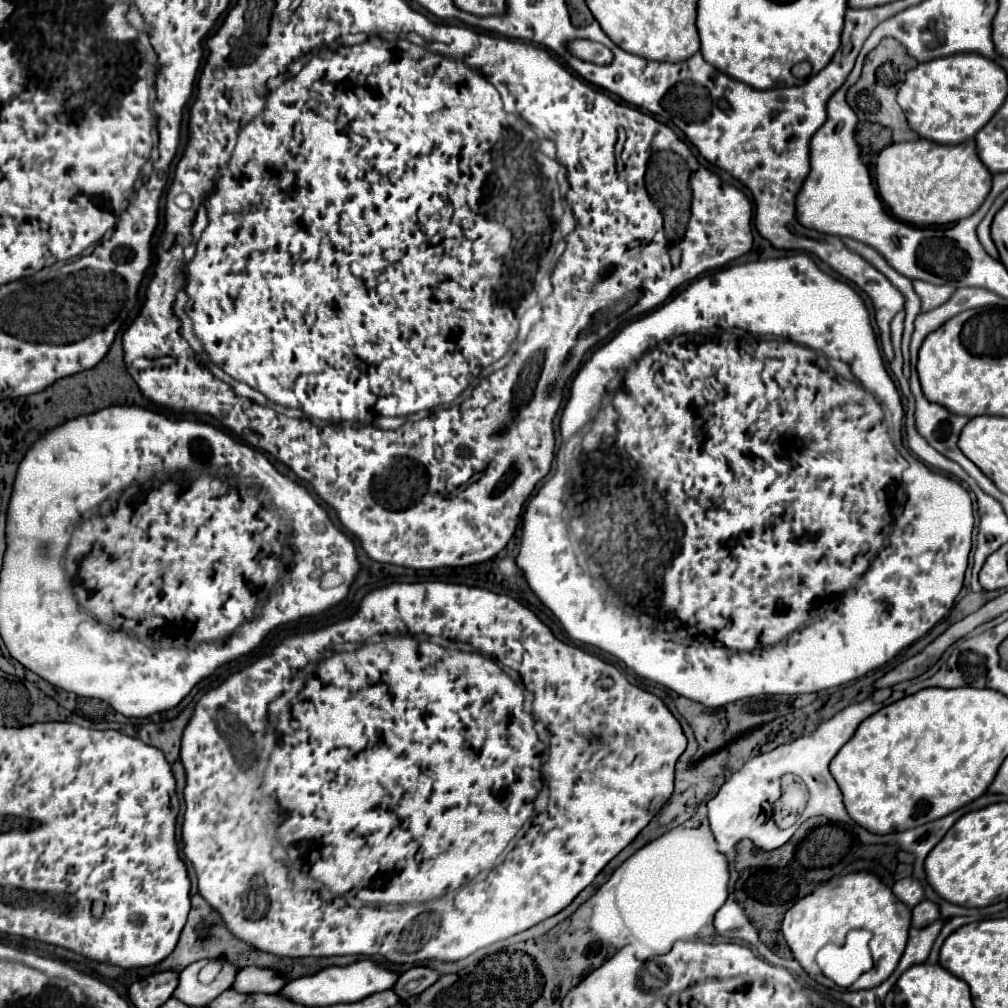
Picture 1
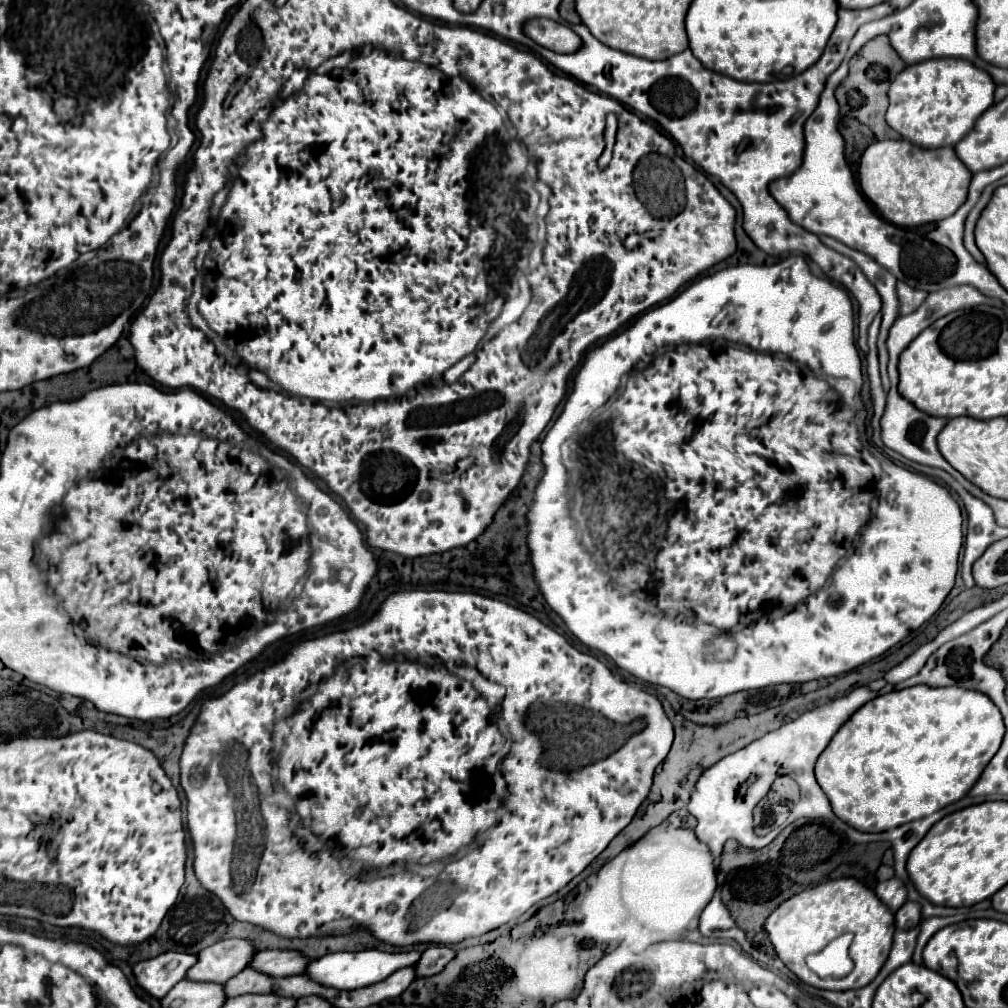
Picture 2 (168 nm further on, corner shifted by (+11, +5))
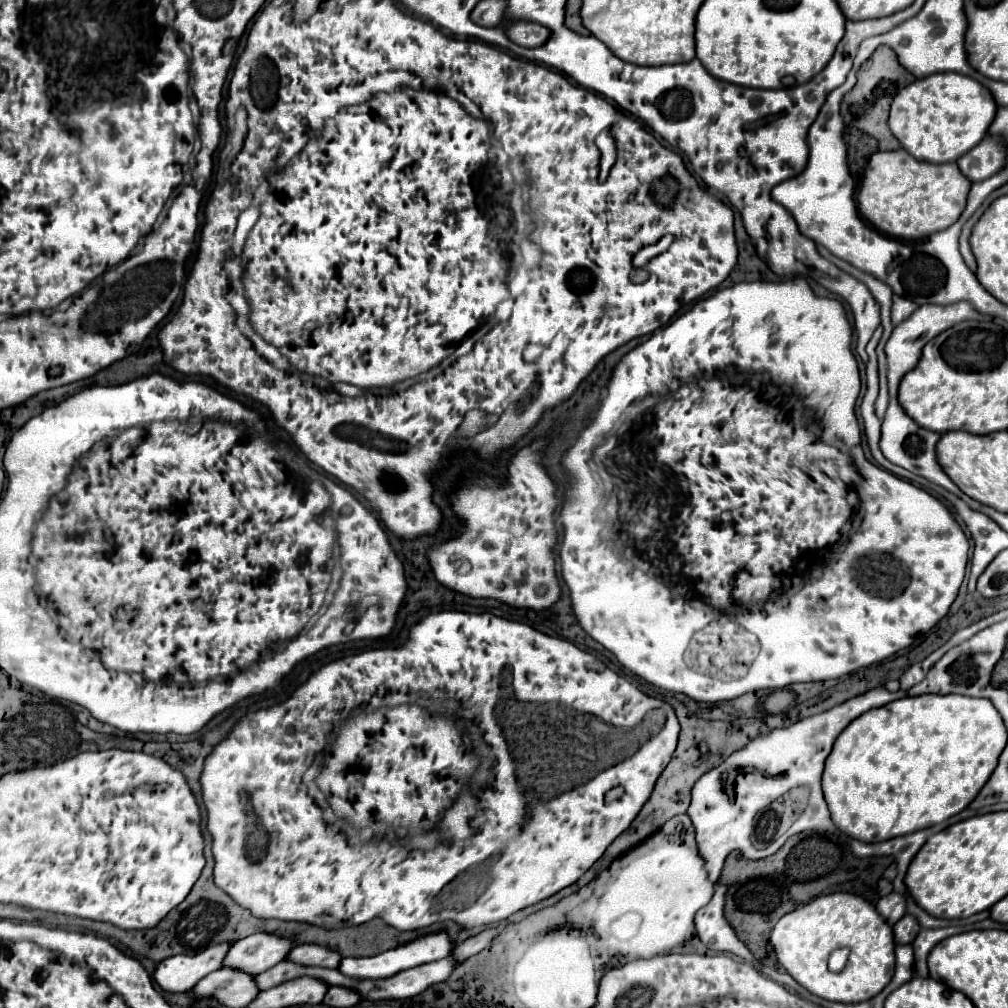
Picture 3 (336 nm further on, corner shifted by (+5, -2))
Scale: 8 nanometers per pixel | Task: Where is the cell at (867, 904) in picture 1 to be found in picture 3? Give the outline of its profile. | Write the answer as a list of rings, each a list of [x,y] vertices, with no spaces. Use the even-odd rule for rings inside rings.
[[[831,893],[831,895],[821,895],[815,897],[813,901],[799,905],[795,911],[783,915],[777,925],[771,929],[771,937],[769,937],[773,951],[779,959],[779,963],[787,969],[787,973],[801,983],[809,993],[823,997],[827,1001],[837,1001],[837,1003],[861,1003],[861,1001],[869,1001],[873,999],[877,993],[883,991],[883,987],[891,981],[893,971],[895,971],[895,941],[893,941],[893,931],[891,925],[887,925],[883,921],[883,917],[879,917],[879,913],[875,911],[875,907],[865,901],[859,895],[851,895],[851,893]],[[839,947],[849,947],[849,961],[845,971],[841,973],[831,973],[827,969],[827,957],[831,955],[831,951],[839,949]]]

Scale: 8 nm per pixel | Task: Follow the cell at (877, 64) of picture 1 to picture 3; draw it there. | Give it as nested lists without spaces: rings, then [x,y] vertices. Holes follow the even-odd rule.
[[[879,47],[857,73],[857,85],[853,87],[853,91],[843,97],[843,103],[841,103],[843,121],[847,125],[853,125],[853,127],[861,129],[863,133],[875,137],[881,151],[899,149],[901,147],[899,141],[895,141],[893,133],[887,127],[887,113],[889,113],[889,105],[891,105],[893,97],[899,93],[899,87],[903,89],[907,83],[913,83],[913,81],[915,81],[915,77],[899,65],[895,51],[889,47]]]

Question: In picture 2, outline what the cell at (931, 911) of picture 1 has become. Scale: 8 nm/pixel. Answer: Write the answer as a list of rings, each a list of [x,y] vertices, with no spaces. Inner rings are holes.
[[[907,900],[897,912],[895,912],[895,926],[909,930],[913,926],[919,926],[921,922],[921,906],[917,902]]]

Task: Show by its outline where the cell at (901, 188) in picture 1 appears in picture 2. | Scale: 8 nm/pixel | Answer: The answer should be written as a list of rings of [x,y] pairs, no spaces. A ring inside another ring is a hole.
[[[907,140],[873,142],[861,156],[859,186],[881,218],[901,228],[937,222],[955,214],[965,202],[973,174],[957,158],[953,146],[921,148]]]

